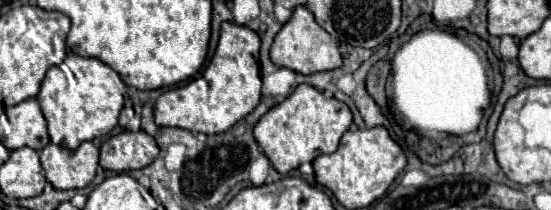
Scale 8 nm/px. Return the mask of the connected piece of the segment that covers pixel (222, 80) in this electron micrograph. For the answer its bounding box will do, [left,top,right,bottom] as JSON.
[155,22,261,134]

